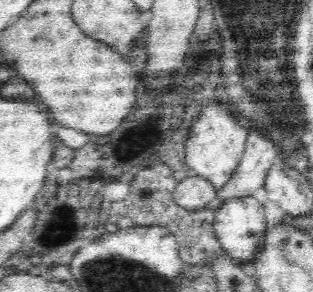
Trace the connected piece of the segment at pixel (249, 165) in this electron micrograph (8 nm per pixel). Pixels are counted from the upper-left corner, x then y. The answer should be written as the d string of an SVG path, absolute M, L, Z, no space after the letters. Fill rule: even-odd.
M250 128L246 137L244 154L229 181L216 190L216 197L203 208L214 211L228 198L253 197L259 187L264 187L268 167L273 163L278 149L275 143L259 129Z

